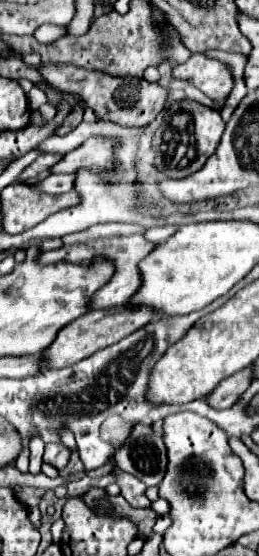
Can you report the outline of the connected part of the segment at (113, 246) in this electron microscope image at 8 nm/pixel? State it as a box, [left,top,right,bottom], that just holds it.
[41,234,155,310]

